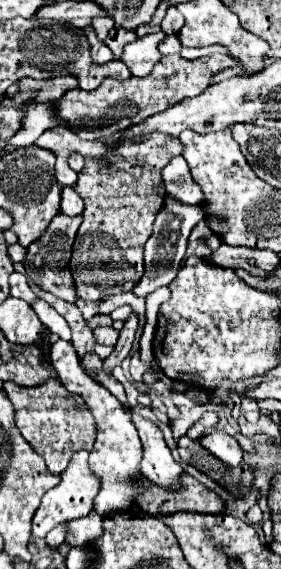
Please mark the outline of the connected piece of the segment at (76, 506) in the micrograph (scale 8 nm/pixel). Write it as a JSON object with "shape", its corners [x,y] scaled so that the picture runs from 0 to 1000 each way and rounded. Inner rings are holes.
{"shape":[[[288,791],[253,805],[246,819],[231,822],[231,830],[217,833],[217,847],[181,858],[153,875],[146,875],[146,886],[125,900],[125,910],[117,910],[117,942],[125,946],[160,946],[167,935],[224,917],[224,914],[267,914],[267,910],[288,910],[288,907],[310,907],[324,896],[331,896],[331,875],[338,868],[352,865],[352,840],[324,833],[313,815],[317,796],[302,791]]]}

